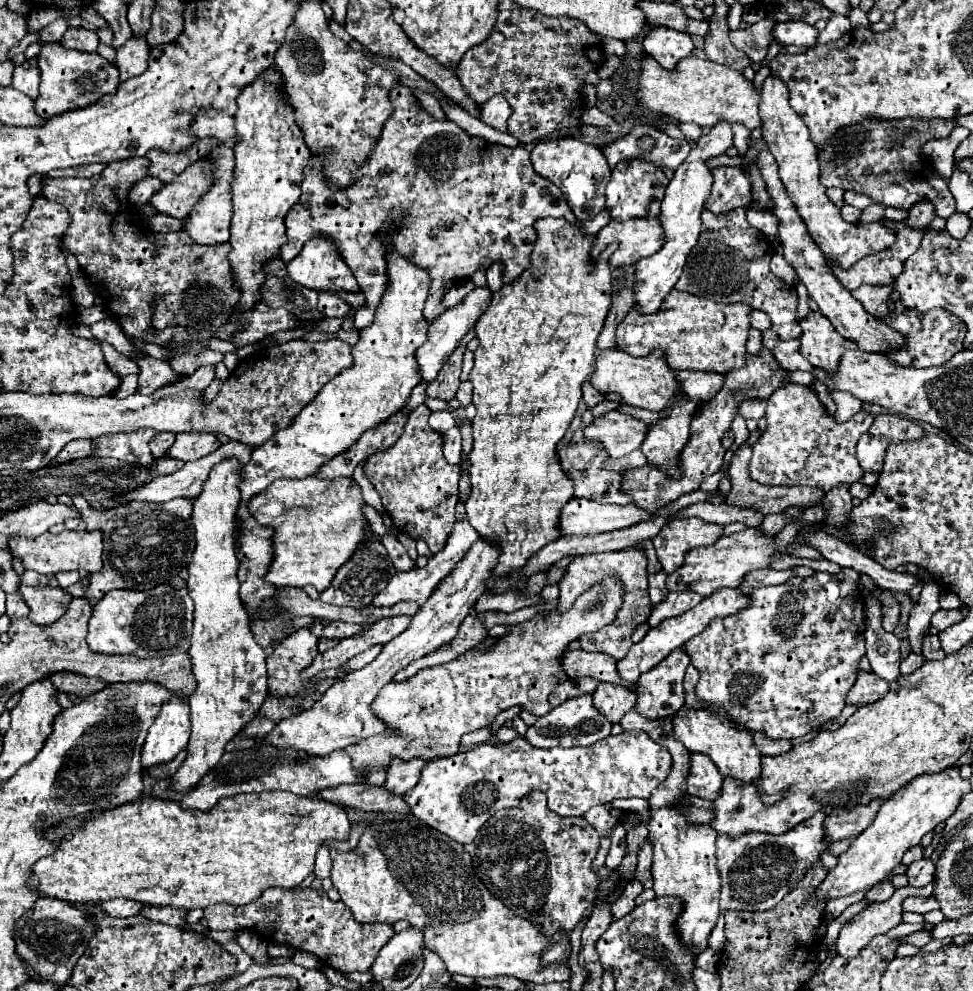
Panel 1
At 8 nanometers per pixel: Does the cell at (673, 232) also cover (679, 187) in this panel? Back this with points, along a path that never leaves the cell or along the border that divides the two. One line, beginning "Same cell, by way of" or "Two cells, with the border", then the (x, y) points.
Same cell, by way of (685, 208)

